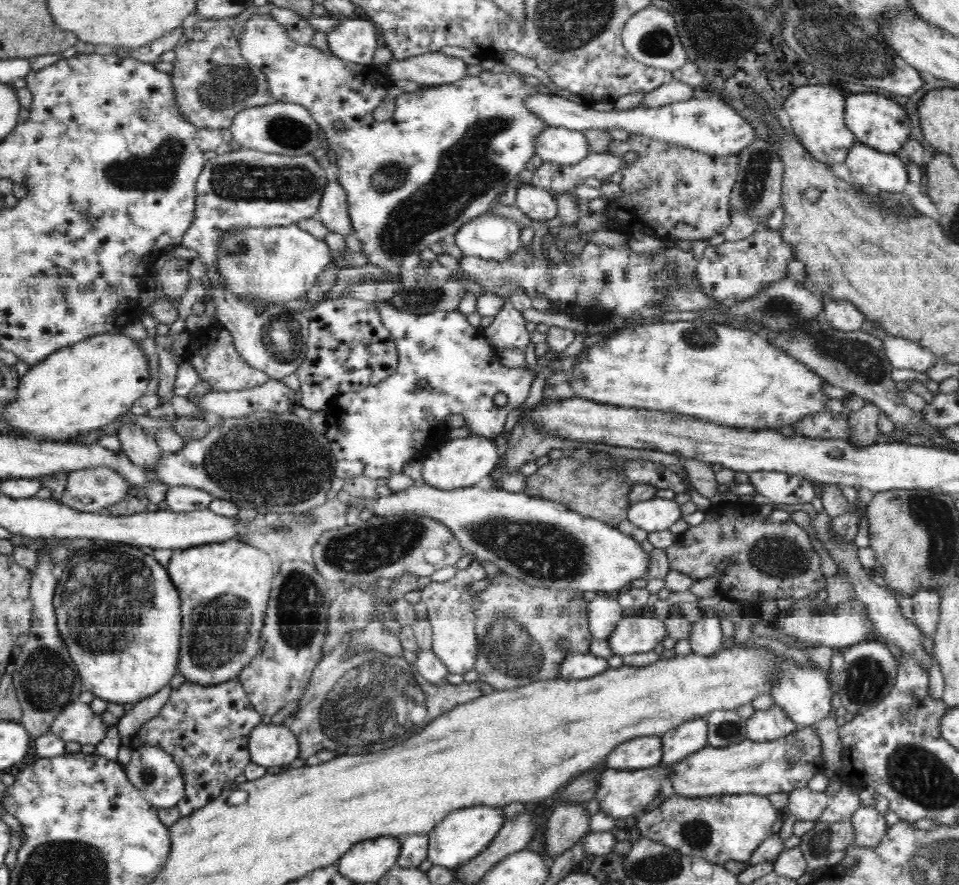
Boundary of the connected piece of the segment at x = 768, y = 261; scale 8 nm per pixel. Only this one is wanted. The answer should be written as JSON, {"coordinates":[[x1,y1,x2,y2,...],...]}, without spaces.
{"coordinates":[[762,228,740,241,725,241,719,246,706,246,702,260,694,271,696,286,702,293,722,302,737,303,760,293,770,282,786,278,788,262,796,259,792,245,784,243,781,230]]}

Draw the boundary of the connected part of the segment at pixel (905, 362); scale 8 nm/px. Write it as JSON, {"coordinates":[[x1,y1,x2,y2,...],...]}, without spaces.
{"coordinates":[[889,337,884,340,886,357,894,368,924,372,934,366,938,359,930,349,922,349,915,341,901,337]]}

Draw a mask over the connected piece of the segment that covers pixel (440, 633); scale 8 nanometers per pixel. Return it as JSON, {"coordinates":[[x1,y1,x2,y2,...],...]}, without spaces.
{"coordinates":[[473,560,468,567,457,570,456,576,446,582,431,581,421,589,421,601,428,610,427,619,433,630,431,650,449,668,450,673,463,674,473,668,477,658,476,612,472,614,472,604,476,592,470,592,466,586,476,580,486,578,484,567]]}

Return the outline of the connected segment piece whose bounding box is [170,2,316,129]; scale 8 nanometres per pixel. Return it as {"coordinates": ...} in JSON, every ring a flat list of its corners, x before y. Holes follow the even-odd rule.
{"coordinates":[[268,2,263,8,250,4,247,10,238,16,198,20,192,27,184,30,176,48,173,48,176,58,173,60,174,68,170,73,170,80,174,85,174,99,182,115,196,128,229,128,241,110,246,107,261,107,272,100,266,75,242,57,239,46,239,37,242,36,246,20,261,13,272,16,298,44,310,45,316,29,308,23,308,19],[194,112,206,112,206,118,190,118,194,116]]}

